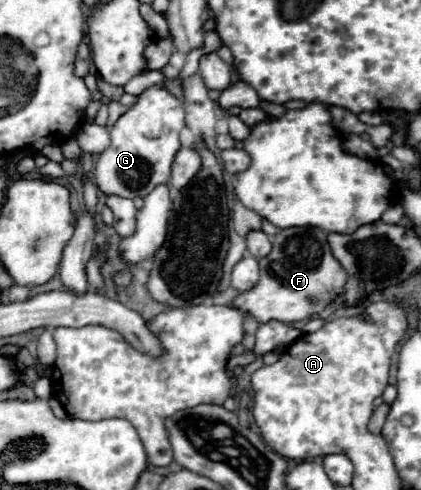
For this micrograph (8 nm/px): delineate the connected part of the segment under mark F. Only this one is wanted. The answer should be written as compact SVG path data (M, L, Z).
M289 227L281 229L273 239L273 251L259 261L261 279L251 289L241 293L233 305L241 311L251 313L259 323L271 319L283 323L305 321L315 313L321 313L331 305L347 283L347 273L339 261L331 255L327 245L327 233L317 227Z

